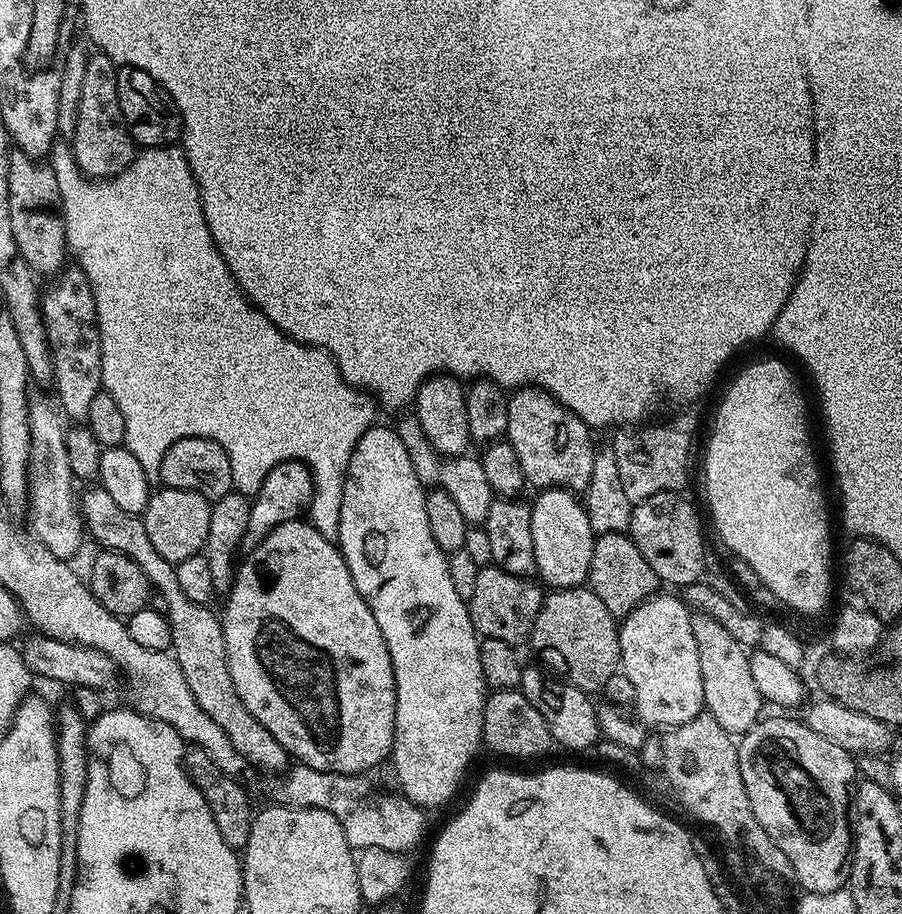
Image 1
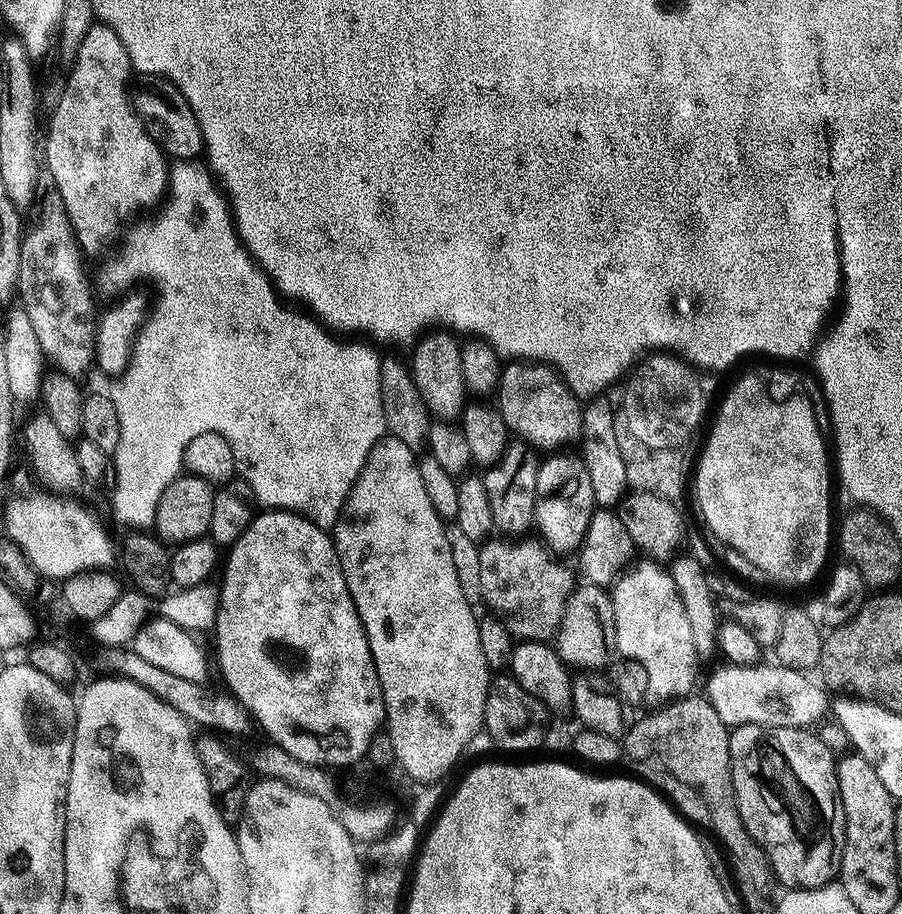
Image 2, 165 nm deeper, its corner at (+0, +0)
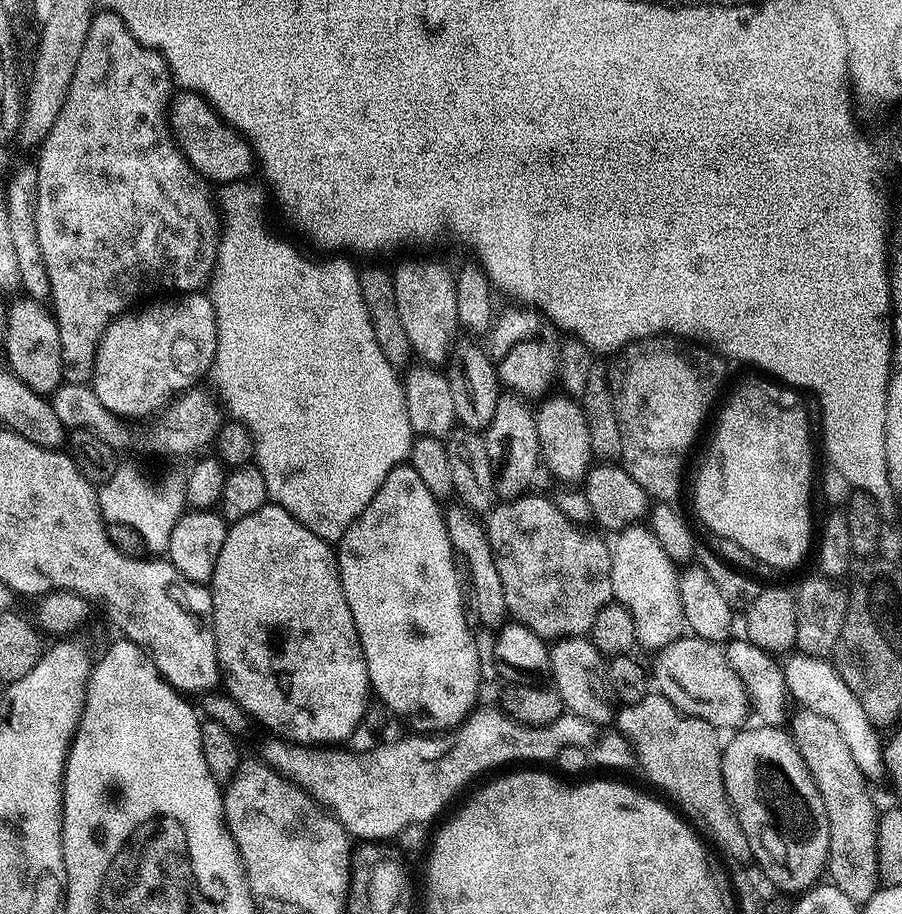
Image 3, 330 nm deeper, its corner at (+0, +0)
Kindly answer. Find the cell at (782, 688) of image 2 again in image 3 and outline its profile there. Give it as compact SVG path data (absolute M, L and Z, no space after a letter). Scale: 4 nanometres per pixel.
M685 634L670 646L659 651L656 665L651 665L650 676L658 687L659 695L665 696L675 708L688 716L697 716L710 722L713 728L740 730L750 709L749 695L738 673L731 668L725 649L702 638Z

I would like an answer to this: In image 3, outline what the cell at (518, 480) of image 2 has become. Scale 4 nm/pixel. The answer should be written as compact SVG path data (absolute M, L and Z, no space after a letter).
M501 395L498 410L482 434L486 452L495 465L495 495L501 501L516 500L529 491L536 471L541 471L540 443L533 409L519 396Z

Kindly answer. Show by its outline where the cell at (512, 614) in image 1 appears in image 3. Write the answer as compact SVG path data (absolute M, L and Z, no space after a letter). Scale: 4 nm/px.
M532 495L497 503L486 516L488 541L498 566L498 578L502 578L508 615L515 623L534 630L534 634L549 642L563 640L565 636L588 636L598 614L614 600L609 545L604 545L596 536L587 536L581 525L562 514L555 499Z

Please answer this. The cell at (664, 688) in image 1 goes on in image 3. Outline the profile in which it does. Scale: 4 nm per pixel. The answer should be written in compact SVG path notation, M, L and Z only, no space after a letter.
M651 527L625 528L615 537L612 553L612 595L634 618L636 643L642 649L661 650L685 635L678 566L662 550L662 542L654 538Z

